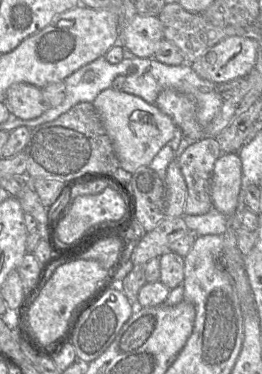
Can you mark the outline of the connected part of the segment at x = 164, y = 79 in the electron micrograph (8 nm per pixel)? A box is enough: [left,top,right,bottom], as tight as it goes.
[121,55,223,128]

